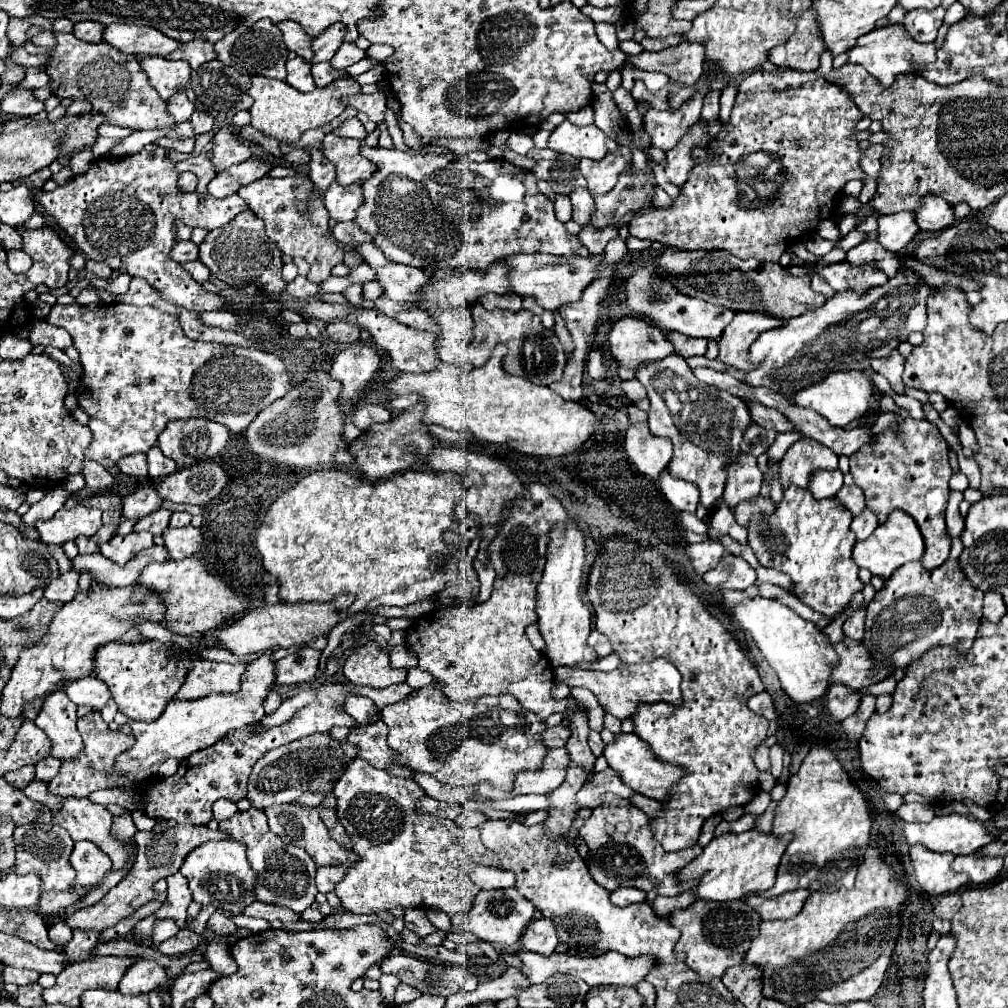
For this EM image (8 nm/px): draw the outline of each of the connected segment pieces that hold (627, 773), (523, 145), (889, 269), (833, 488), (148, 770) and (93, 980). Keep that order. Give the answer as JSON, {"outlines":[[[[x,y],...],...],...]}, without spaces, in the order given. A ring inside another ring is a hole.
{"outlines":[[[[619,733],[619,735],[615,735],[613,743],[605,745],[603,755],[605,755],[609,767],[615,773],[619,773],[621,781],[627,787],[631,787],[633,791],[637,791],[637,793],[641,793],[645,797],[657,799],[657,801],[667,797],[671,785],[675,785],[679,781],[679,777],[681,777],[679,775],[681,769],[677,769],[675,765],[667,765],[667,763],[661,763],[661,761],[655,761],[655,755],[651,753],[649,745],[643,739],[635,737],[635,733]]],[[[513,133],[513,135],[507,139],[505,147],[507,147],[507,149],[513,149],[513,151],[517,151],[517,153],[521,153],[521,155],[525,155],[525,153],[533,147],[533,139],[531,139],[529,135],[525,135],[525,133]]],[[[863,241],[857,247],[853,247],[851,251],[847,251],[845,261],[849,261],[849,265],[871,265],[879,271],[883,271],[887,277],[895,277],[897,275],[897,267],[899,267],[899,253],[891,253],[887,249],[883,249],[879,245],[879,241]]],[[[833,469],[833,471],[815,471],[813,479],[811,479],[809,491],[819,501],[819,499],[835,497],[835,493],[841,489],[841,485],[843,485],[843,473],[839,469]]],[[[271,651],[265,653],[263,657],[255,659],[247,667],[247,671],[243,675],[243,685],[237,693],[231,693],[231,695],[213,693],[199,701],[173,699],[157,721],[153,721],[153,723],[133,721],[131,729],[135,735],[135,745],[133,745],[133,749],[119,755],[119,759],[115,763],[115,775],[123,775],[123,777],[121,779],[115,777],[115,779],[111,779],[111,783],[115,787],[137,785],[137,783],[149,779],[151,775],[157,775],[157,769],[165,759],[175,757],[177,761],[181,761],[181,759],[189,757],[193,751],[213,745],[215,741],[225,737],[229,731],[243,729],[245,725],[261,721],[261,717],[265,715],[263,701],[269,693],[269,687],[275,683],[275,665],[273,663],[275,661],[271,659]]],[[[97,957],[71,963],[57,975],[57,983],[43,991],[43,999],[47,1005],[79,1007],[79,997],[85,989],[117,991],[119,979],[131,963],[131,959],[121,957]]]]}

